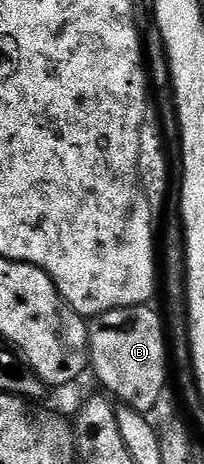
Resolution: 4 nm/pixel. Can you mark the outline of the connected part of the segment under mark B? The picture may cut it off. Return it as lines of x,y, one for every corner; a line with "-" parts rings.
149,305
118,307
116,311
96,316
88,324
91,371
97,374
98,381
114,400
122,399
124,406
142,413
148,413
167,391
167,331
165,335
160,317
151,308

